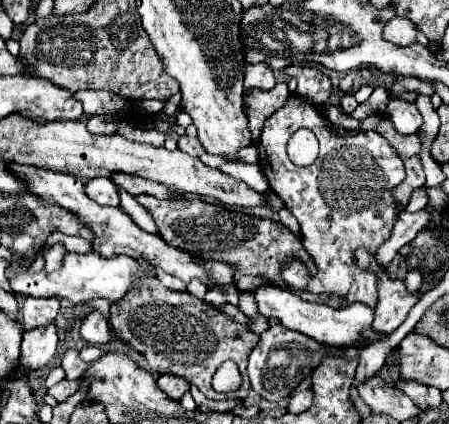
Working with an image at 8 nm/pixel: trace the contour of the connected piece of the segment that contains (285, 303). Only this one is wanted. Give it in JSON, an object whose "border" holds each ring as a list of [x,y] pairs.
{"border":[[[264,284],[256,290],[256,302],[258,302],[258,312],[262,316],[276,316],[284,326],[294,328],[294,330],[298,330],[306,336],[312,336],[314,340],[320,340],[320,342],[330,344],[330,346],[356,344],[358,340],[372,344],[372,342],[384,340],[388,336],[388,334],[376,332],[372,328],[374,312],[366,304],[350,304],[350,306],[334,310],[334,308],[328,308],[326,304],[306,302],[298,294],[290,292],[288,288],[280,288],[280,286],[272,286],[272,284]]]}

